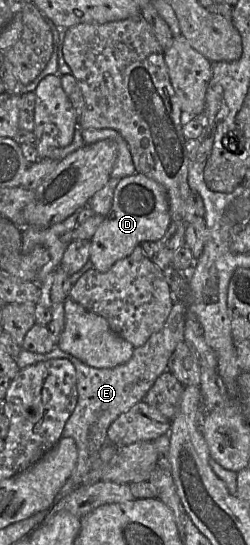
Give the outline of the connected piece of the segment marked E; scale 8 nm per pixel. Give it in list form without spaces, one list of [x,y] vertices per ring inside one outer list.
[[[175,302],[163,327],[151,335],[144,345],[134,348],[128,362],[114,368],[100,369],[88,366],[58,346],[45,354],[21,350],[16,358],[21,370],[30,365],[57,358],[69,360],[76,370],[78,401],[64,426],[62,437],[71,437],[75,440],[78,457],[72,474],[56,495],[54,504],[82,485],[91,467],[92,456],[108,444],[108,427],[119,415],[142,401],[156,379],[168,368],[169,359],[177,344],[184,341],[186,306],[187,304]]]

